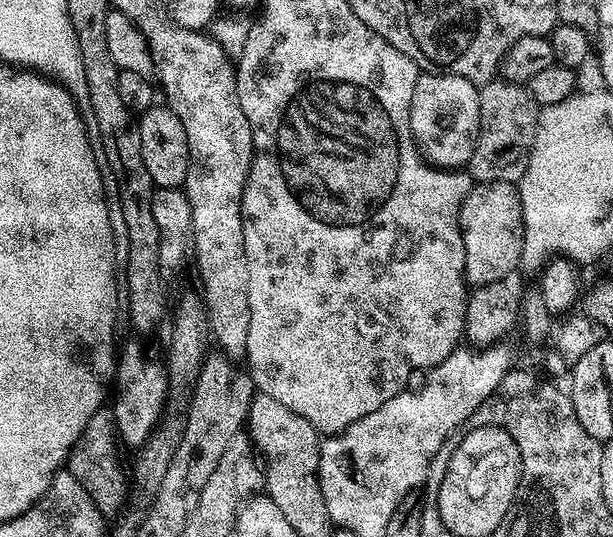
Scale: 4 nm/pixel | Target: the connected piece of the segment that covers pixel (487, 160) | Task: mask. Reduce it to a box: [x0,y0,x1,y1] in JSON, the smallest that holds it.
[469,79,541,183]

